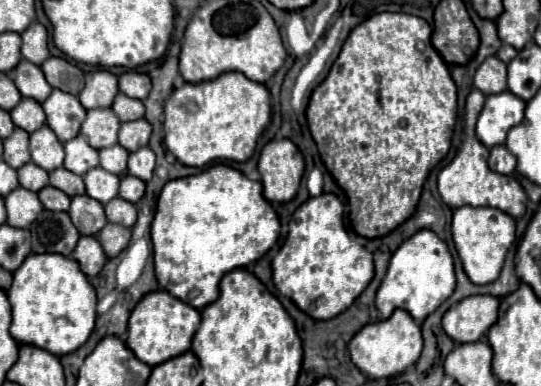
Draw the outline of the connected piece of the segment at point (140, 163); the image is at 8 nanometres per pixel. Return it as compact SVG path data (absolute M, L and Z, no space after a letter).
M143 146L135 150L135 154L129 154L129 174L141 178L141 180L151 180L155 170L155 152L149 146Z

